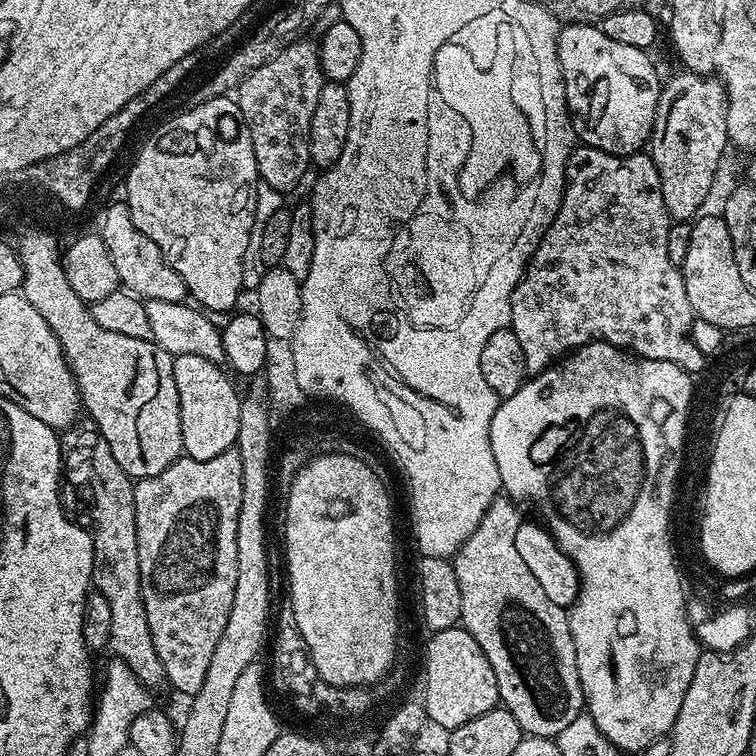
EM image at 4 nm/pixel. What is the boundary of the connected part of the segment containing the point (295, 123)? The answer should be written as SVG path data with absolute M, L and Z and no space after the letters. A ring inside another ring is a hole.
M297 38L274 58L245 77L234 91L240 117L252 135L254 154L265 189L292 192L310 169L310 121L325 83L320 65L320 49L304 38Z

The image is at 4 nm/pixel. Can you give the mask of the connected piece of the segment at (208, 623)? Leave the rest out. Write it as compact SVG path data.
M229 450L218 454L218 458L195 460L181 455L162 474L154 474L145 480L135 481L134 514L138 522L138 570L142 578L142 602L146 606L146 622L150 622L150 634L154 638L154 650L158 650L158 658L162 658L162 666L167 683L173 684L180 692L191 694L196 692L206 679L206 669L210 666L210 654L214 654L214 646L218 646L218 638L222 638L222 630L226 630L226 618L230 618L230 605L234 603L234 581L238 578L238 510L242 506L242 458L240 453Z

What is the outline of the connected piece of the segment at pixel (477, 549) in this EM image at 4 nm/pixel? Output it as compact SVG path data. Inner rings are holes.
M497 498L478 522L478 530L466 538L452 560L454 574L458 574L458 590L462 593L460 624L482 646L482 654L490 658L494 678L498 678L500 704L518 718L521 733L530 736L560 735L585 707L582 682L578 678L578 662L574 654L574 638L570 634L568 612L554 605L540 588L533 575L524 568L516 548L512 548L512 532L516 532L516 507L511 499Z

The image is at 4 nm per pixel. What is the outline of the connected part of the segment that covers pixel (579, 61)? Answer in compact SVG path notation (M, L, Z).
M564 24L560 29L558 38L558 62L562 72L562 82L566 90L566 102L568 112L572 115L572 129L576 131L576 139L581 145L598 150L606 150L606 154L618 154L619 156L629 156L641 151L651 141L652 127L654 126L656 111L658 110L659 94L662 87L662 77L656 73L656 68L652 65L649 53L642 48L625 46L623 42L614 42L614 38L606 38L606 34L599 26L594 24Z

